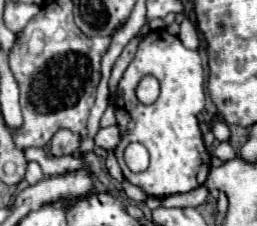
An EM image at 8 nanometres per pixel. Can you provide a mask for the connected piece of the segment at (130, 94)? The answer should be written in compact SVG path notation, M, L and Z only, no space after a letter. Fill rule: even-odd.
M152 30L140 40L136 56L130 62L128 70L124 72L118 88L120 90L114 106L116 106L116 122L122 138L114 154L124 172L124 178L154 198L190 192L202 186L210 170L210 154L204 148L202 132L198 124L198 114L204 110L206 104L204 70L198 50L188 50L186 46L182 46L178 36L172 36L166 30ZM146 74L156 76L160 82L160 96L150 106L142 104L134 92L136 84ZM132 142L144 144L150 152L150 166L140 174L130 172L122 158L124 148Z

